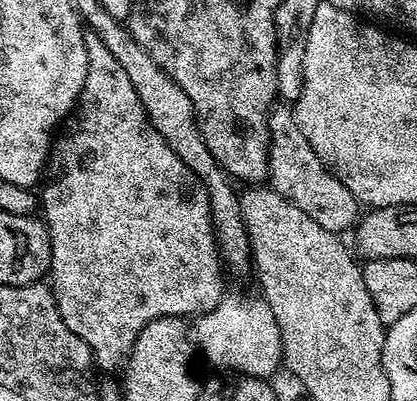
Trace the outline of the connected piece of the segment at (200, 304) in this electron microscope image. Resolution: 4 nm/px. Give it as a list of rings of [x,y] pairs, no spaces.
[[[90,34],[86,38],[86,49],[88,50],[88,74],[84,78],[84,86],[80,90],[74,111],[62,121],[53,137],[44,169],[44,179],[40,184],[40,189],[42,188],[40,212],[42,208],[41,215],[50,232],[48,283],[51,292],[54,293],[56,306],[60,310],[60,318],[64,318],[64,326],[68,326],[68,330],[72,330],[72,334],[76,334],[76,338],[80,338],[90,348],[90,355],[95,365],[99,364],[106,372],[116,371],[117,373],[130,357],[130,351],[140,330],[144,330],[148,322],[165,316],[197,318],[206,312],[216,310],[216,306],[222,301],[224,295],[224,289],[222,289],[224,265],[218,255],[218,244],[214,241],[214,223],[210,217],[208,194],[198,181],[197,174],[188,166],[184,166],[184,162],[180,162],[180,158],[172,154],[168,142],[164,142],[164,138],[156,134],[156,130],[150,125],[150,119],[146,117],[140,98],[136,98],[136,90],[132,90],[132,82],[128,79],[128,74],[124,74],[120,62],[112,58],[108,46],[104,46],[104,42],[100,42],[98,36]]]

